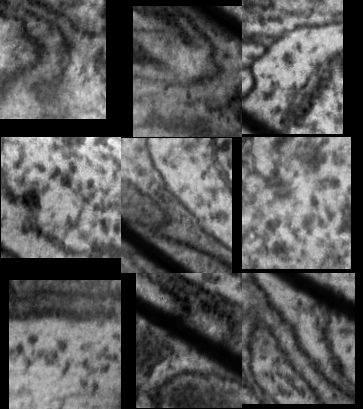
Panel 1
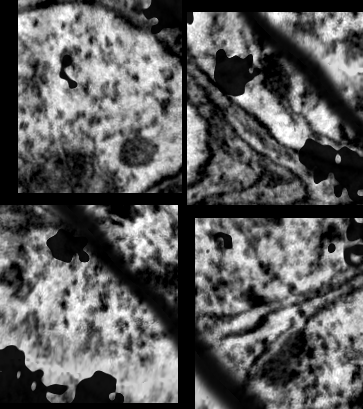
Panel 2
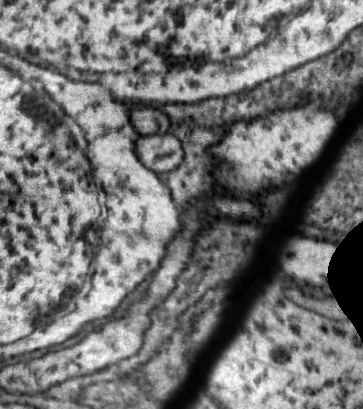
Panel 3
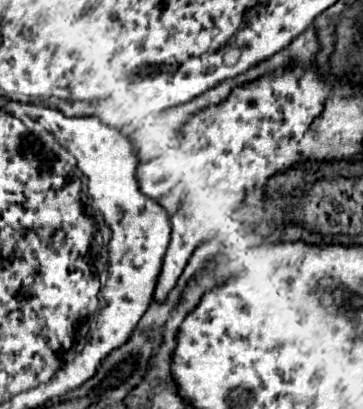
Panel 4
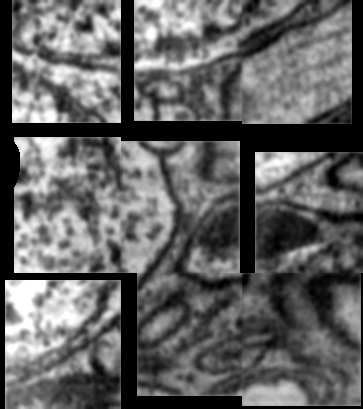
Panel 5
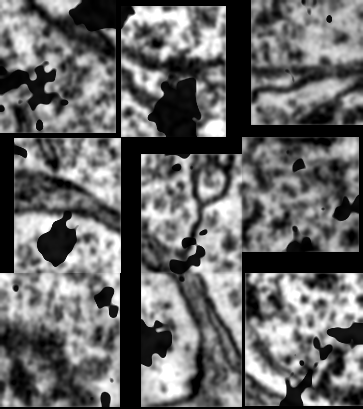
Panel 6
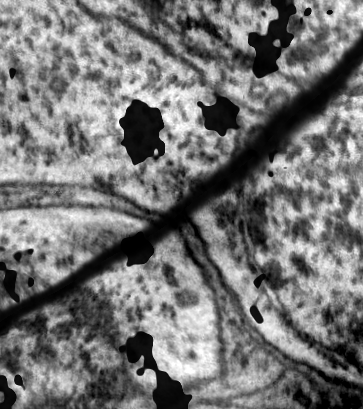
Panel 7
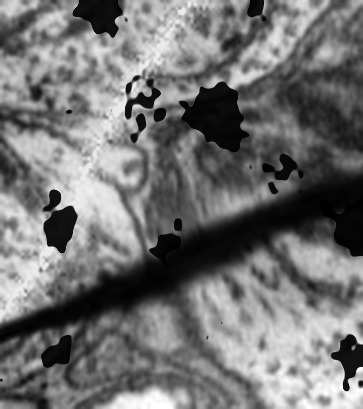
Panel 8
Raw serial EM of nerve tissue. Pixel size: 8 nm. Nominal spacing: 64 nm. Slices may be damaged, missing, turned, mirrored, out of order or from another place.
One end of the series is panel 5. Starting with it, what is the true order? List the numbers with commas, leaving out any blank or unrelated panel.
5, 1, 8, 3, 4, 2, 6, 7

